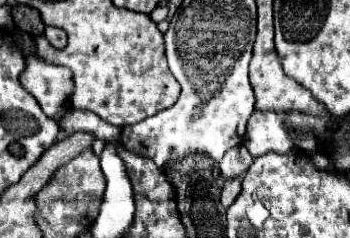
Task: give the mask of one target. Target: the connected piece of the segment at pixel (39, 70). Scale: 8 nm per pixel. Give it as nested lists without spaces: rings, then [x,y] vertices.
[[[20,32],[16,36],[20,48],[26,56],[26,72],[20,76],[22,86],[38,100],[46,116],[58,116],[66,110],[70,96],[74,92],[70,68],[44,64],[40,58],[32,56],[32,40],[28,34]]]

